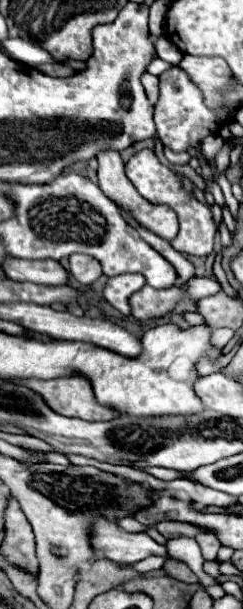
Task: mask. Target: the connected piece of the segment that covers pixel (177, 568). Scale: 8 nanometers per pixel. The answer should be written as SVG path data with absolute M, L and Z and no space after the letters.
M167 559L161 569L163 569L167 575L171 575L171 577L175 577L175 579L179 579L179 581L185 581L185 583L199 583L197 577L193 575L193 571L191 571L185 563L181 563L181 561Z

